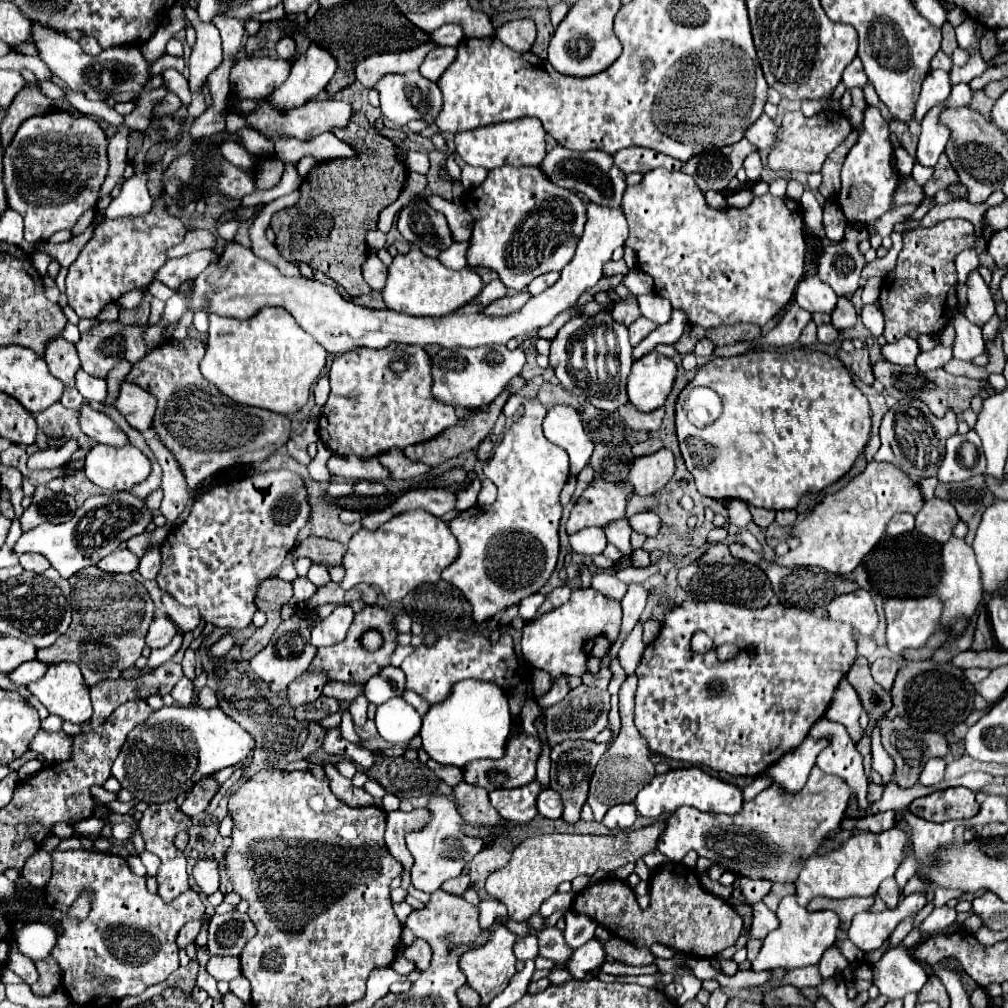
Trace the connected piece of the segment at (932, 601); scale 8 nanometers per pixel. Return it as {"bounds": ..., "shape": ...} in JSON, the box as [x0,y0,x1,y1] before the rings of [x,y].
{"bounds":[884,594,942,656],"shape":[[[936,594],[926,598],[890,598],[884,602],[884,614],[888,622],[886,640],[888,648],[894,656],[902,656],[904,650],[918,650],[922,648],[928,638],[938,630],[942,618],[942,602]]]}

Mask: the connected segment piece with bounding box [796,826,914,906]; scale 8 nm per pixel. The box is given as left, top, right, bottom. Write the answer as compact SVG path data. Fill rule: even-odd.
M896 826L882 834L862 832L852 836L840 850L834 850L826 856L812 856L806 860L800 876L796 880L796 898L800 906L808 906L808 902L816 896L828 898L850 898L850 896L874 896L880 882L892 878L906 858L906 854L914 854L912 842L904 828Z

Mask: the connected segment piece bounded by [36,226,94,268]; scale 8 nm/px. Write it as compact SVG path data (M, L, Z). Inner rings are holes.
M88 226L86 232L82 232L80 236L70 238L68 242L62 242L62 244L44 242L44 244L38 244L36 250L38 250L38 252L44 252L44 254L48 254L48 256L52 256L52 258L56 258L56 260L60 262L60 266L68 268L68 266L78 258L80 250L86 246L86 242L90 240L92 232L94 232L94 226Z

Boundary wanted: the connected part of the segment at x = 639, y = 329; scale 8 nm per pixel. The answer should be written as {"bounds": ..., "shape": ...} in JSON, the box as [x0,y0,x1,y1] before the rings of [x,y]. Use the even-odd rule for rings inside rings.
{"bounds":[628,316,656,346],"shape":[[[640,316],[634,324],[630,324],[628,330],[630,330],[630,342],[632,342],[632,346],[636,346],[640,340],[644,340],[654,328],[656,328],[656,324],[652,320],[644,318],[644,316]]]}

